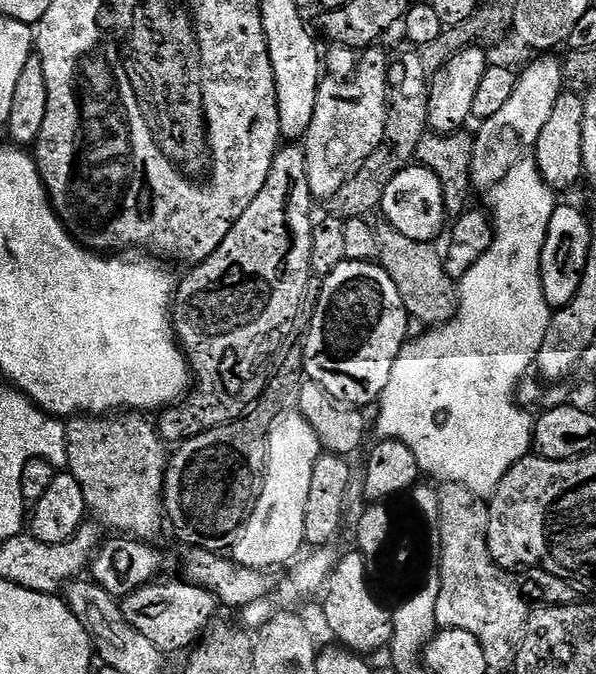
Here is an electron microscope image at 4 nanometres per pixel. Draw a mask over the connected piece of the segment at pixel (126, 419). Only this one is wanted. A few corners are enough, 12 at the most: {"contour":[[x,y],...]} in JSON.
{"contour":[[81,414],[67,471],[105,529],[165,527],[169,449],[140,414]]}

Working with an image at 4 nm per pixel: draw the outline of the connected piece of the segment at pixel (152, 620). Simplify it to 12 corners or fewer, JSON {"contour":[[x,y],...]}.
{"contour":[[180,578],[126,597],[128,625],[165,654],[191,649],[218,601]]}

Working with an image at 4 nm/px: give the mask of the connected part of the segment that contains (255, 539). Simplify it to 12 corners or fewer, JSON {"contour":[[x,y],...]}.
{"contour":[[286,411],[268,431],[255,510],[230,549],[283,569],[306,544],[318,434]]}

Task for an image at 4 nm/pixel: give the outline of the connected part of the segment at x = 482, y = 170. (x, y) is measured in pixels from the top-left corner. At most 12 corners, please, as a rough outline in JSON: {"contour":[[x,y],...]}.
{"contour":[[552,54],[474,132],[473,189],[494,187],[535,149],[565,91]]}

